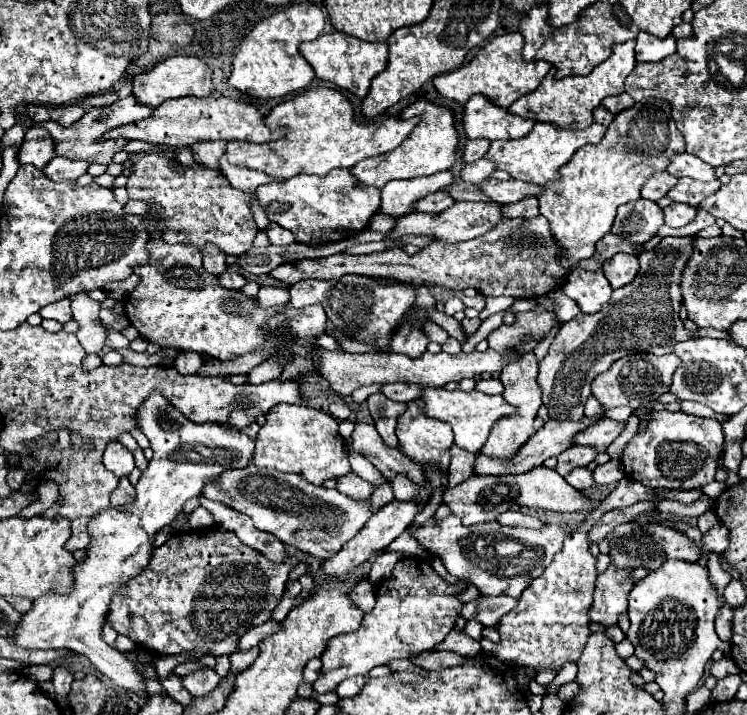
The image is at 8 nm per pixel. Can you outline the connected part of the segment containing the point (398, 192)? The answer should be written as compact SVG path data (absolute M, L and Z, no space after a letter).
M449 170L413 180L391 180L381 188L381 204L377 212L395 218L406 215L413 210L417 200L423 198L427 192L441 190L445 182L453 182L453 174Z

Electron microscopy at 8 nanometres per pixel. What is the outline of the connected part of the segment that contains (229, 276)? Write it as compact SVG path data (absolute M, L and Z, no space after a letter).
M225 270L221 276L219 276L219 282L223 288L231 288L231 290L239 290L245 286L245 276L241 276L239 272L235 270Z

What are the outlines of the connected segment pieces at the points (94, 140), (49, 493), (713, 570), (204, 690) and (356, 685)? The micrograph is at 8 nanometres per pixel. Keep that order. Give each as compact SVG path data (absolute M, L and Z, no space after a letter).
M131 94L127 98L119 98L111 106L103 106L103 108L85 106L85 116L81 120L77 120L75 124L71 124L69 128L63 128L61 124L57 124L53 120L49 120L45 124L37 124L37 126L45 126L51 132L51 138L55 140L55 152L57 152L57 156L63 156L63 158L69 158L69 160L89 160L89 162L97 162L97 164L111 164L113 156L119 150L125 148L127 140L125 138L103 140L103 134L109 132L109 130L113 130L113 128L117 128L117 126L135 122L135 120L143 120L143 118L151 116L153 110L155 108L139 104L139 100L133 98L133 94Z
M42 480L36 490L39 494L39 500L36 504L30 504L17 514L20 518L32 518L46 511L57 500L59 487L56 483L49 480Z
M709 552L709 564L707 564L707 570L709 570L709 582L715 584L713 588L717 590L719 596L723 596L723 588L727 586L727 582L731 580L731 574L727 574L721 564L719 564L719 556L715 552Z
M201 668L201 670L195 670L193 674L183 676L183 686L193 696L205 696L219 684L219 680L221 678L213 668Z
M363 676L347 678L347 680L343 680L343 682L337 686L337 694L339 694L339 698L355 696L355 694L361 690L361 686L363 686L363 684L365 684L365 678L363 678Z

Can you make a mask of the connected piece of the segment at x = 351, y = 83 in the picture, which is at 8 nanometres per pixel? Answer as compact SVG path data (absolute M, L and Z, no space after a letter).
M343 32L321 34L321 38L303 42L299 50L305 56L305 60L313 66L317 78L331 82L343 90L349 90L359 98L367 96L371 80L387 68L387 56L389 56L385 42L361 42L359 38L351 38Z

